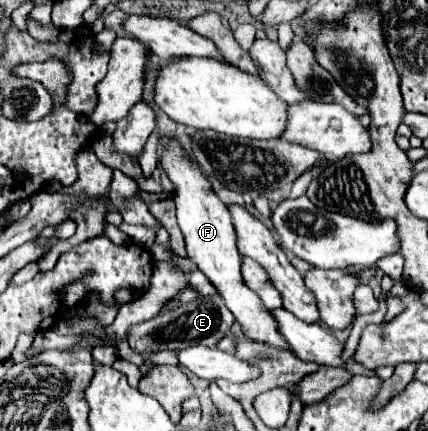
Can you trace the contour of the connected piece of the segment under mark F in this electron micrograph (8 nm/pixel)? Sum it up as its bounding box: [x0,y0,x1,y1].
[161,139,291,351]

